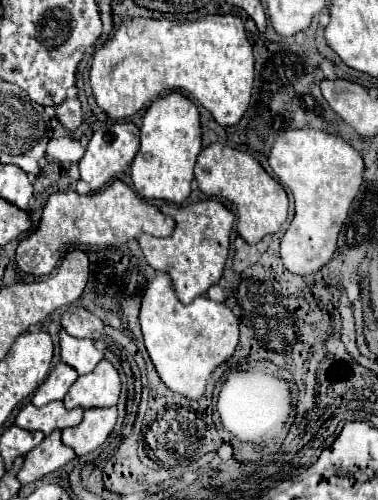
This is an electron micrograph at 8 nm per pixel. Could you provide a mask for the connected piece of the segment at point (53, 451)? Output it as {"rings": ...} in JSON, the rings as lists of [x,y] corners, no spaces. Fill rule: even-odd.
{"rings":[[[53,430],[37,448],[25,456],[25,464],[19,470],[17,478],[21,484],[35,482],[57,468],[63,468],[75,458],[75,452],[61,442],[61,430]]]}

